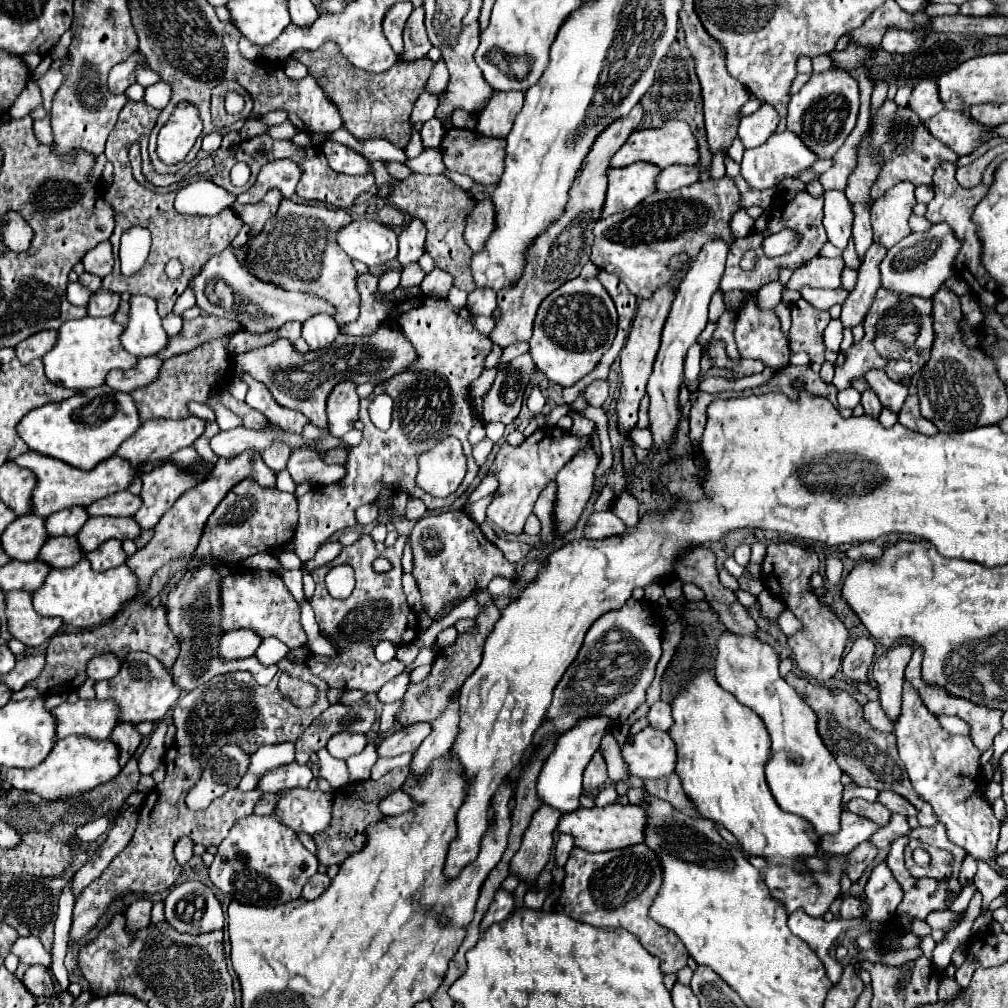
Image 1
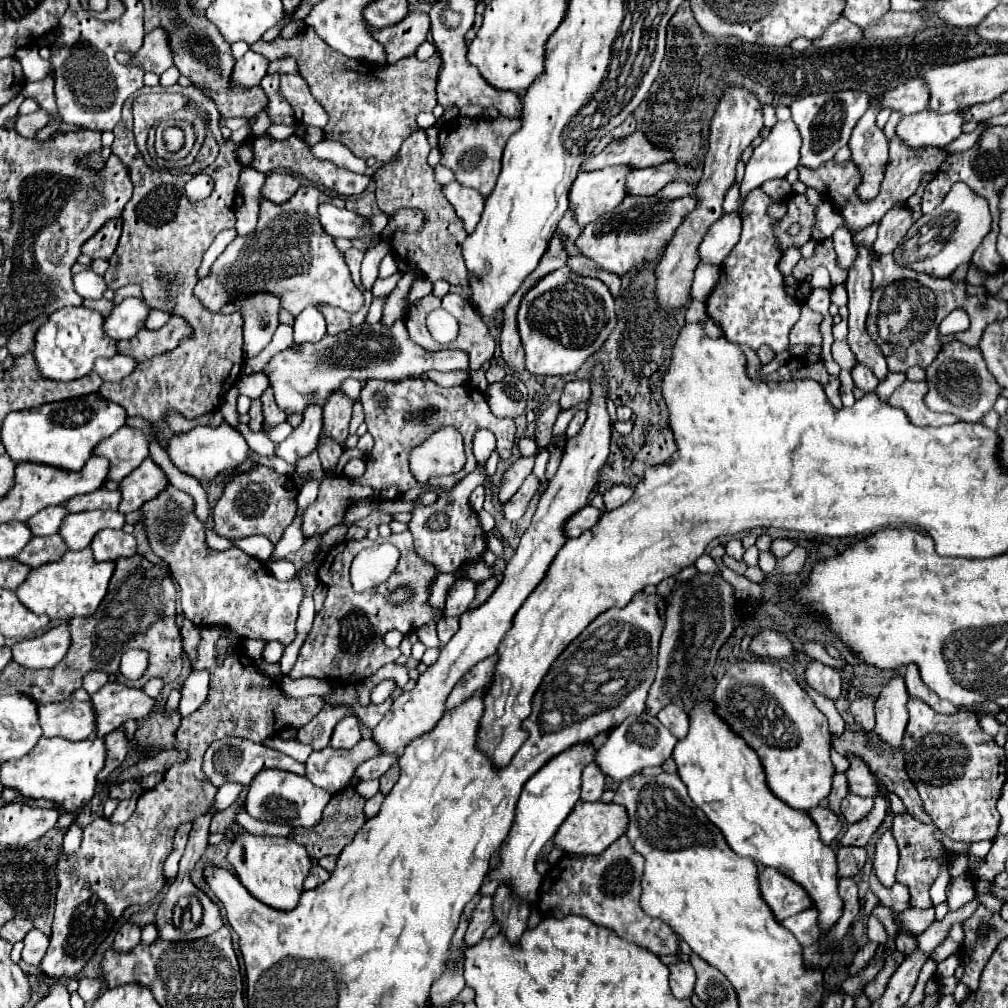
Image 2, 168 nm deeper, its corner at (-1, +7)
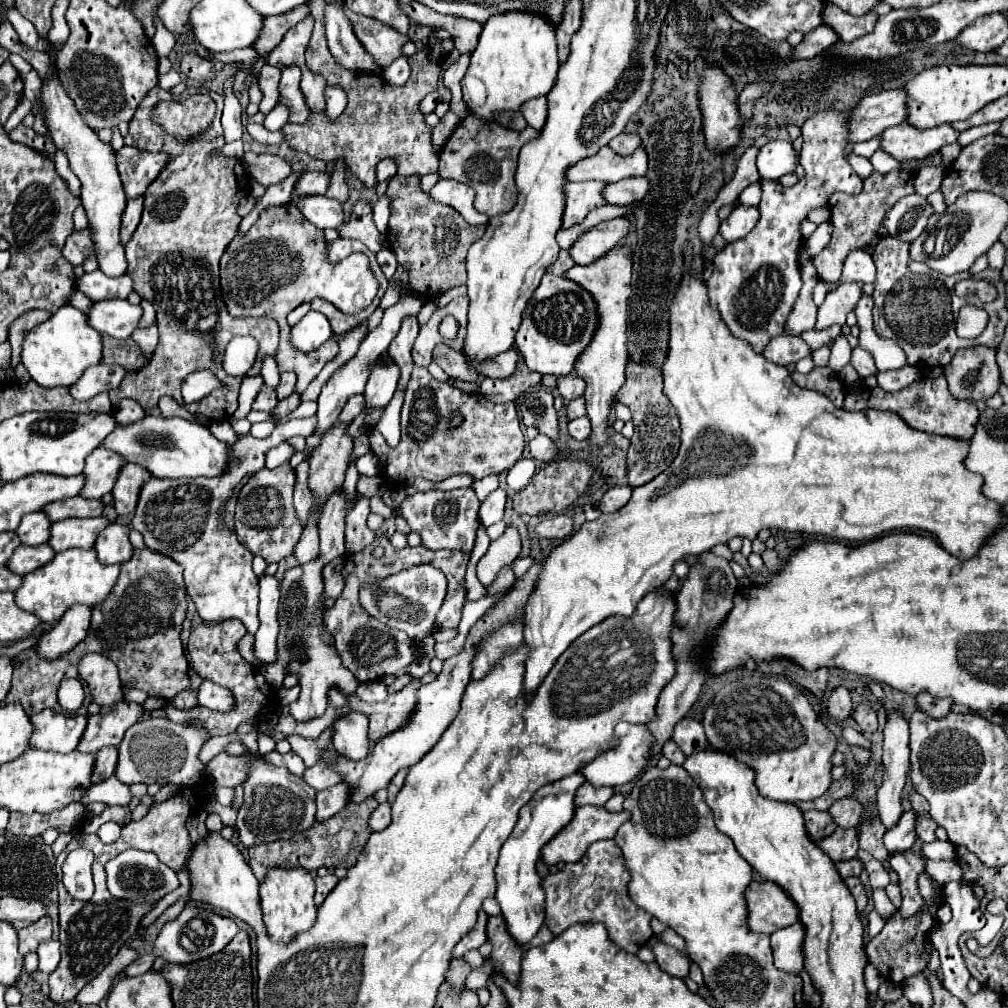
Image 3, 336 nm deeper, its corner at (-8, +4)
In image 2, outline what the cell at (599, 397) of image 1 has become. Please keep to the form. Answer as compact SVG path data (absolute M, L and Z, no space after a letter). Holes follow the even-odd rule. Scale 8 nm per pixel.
M574 379L568 381L564 387L564 393L560 397L560 409L570 409L582 401L590 399L590 381L582 381L582 379Z

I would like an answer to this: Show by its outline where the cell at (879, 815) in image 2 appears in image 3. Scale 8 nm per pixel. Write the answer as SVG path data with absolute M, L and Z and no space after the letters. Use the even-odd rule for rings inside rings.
M837 828L833 832L833 836L827 836L825 840L817 842L819 848L823 848L823 852L833 860L851 860L857 856L859 850L859 840L857 840L857 828L849 828L849 830L841 830Z

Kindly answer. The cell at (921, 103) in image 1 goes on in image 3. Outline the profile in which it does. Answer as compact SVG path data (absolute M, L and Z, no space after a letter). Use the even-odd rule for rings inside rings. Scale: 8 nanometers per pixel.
M903 88L869 94L849 110L849 144L879 136L885 128L905 122L907 106Z

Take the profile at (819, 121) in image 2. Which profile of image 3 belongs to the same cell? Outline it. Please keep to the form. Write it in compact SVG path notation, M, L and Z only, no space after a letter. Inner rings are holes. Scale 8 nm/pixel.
M837 110L817 112L801 130L803 150L799 162L805 168L803 180L795 186L781 186L771 180L761 182L763 198L759 202L761 218L757 226L745 238L729 242L715 256L713 274L707 280L711 304L717 306L731 334L749 342L755 352L763 352L771 338L785 332L787 314L793 310L799 296L799 250L803 246L803 236L799 232L801 222L813 208L827 206L833 192L859 194L863 188L863 180L843 158L847 146L847 114Z

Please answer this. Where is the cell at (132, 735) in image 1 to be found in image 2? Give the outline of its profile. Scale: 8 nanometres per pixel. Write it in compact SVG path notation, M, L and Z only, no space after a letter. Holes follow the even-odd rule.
M116 729L114 733L108 733L104 737L106 741L106 749L108 749L108 757L106 757L106 767L102 769L102 773L98 775L98 781L106 779L126 757L128 753L128 747L130 743L126 741L126 735L124 735L124 729Z

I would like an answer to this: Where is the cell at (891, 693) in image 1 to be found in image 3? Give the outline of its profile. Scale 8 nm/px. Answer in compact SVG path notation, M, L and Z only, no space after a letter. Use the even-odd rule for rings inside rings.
M891 714L883 734L883 784L877 790L877 806L883 826L891 828L903 814L901 792L909 772L909 724L899 714Z

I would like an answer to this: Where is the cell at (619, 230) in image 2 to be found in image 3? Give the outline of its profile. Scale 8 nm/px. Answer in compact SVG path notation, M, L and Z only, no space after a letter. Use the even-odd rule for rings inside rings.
M613 218L599 222L589 232L581 234L569 248L571 258L575 264L591 264L595 258L601 258L611 248L621 244L621 240L627 236L629 220L627 218Z

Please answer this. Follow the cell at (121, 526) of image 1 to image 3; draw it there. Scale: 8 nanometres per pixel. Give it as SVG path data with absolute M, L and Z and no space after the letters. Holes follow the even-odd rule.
M67 518L51 524L51 536L47 544L55 552L63 552L69 548L91 550L99 532L109 526L109 520L99 518Z

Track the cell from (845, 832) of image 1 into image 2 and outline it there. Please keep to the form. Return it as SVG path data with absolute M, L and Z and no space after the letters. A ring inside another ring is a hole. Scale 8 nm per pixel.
M816 807L816 809L810 811L810 817L816 821L816 825L820 829L820 839L822 839L824 845L832 845L832 841L844 829L844 819L840 815L836 815L832 809Z

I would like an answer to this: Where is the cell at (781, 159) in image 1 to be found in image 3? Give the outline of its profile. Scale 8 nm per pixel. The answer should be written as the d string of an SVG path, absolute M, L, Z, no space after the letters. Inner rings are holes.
M771 140L759 148L757 168L761 178L779 180L783 174L791 174L795 170L797 156L791 142Z

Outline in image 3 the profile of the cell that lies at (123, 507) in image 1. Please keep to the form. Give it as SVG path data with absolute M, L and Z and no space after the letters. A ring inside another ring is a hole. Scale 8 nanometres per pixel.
M69 498L69 500L59 500L53 504L47 504L45 508L41 508L49 520L57 522L57 520L65 520L65 518L93 518L93 516L101 516L103 512L103 504L101 500L89 500L89 498Z

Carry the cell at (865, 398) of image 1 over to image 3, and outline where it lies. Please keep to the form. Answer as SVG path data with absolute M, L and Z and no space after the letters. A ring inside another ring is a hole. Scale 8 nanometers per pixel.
M853 348L853 354L851 354L851 366L857 370L857 374L861 378L869 376L869 374L877 374L877 368L875 368L875 362L873 362L873 356L869 356L867 350L863 348Z

